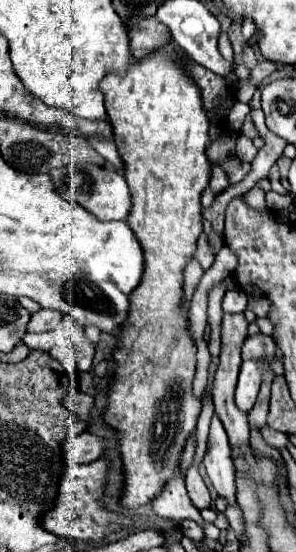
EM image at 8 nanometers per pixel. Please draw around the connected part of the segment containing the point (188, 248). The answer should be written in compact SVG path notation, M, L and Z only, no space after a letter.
M171 39L157 49L157 53L149 53L149 57L129 63L125 75L107 73L101 81L107 117L113 125L119 155L125 161L125 179L133 199L127 223L145 251L145 275L141 285L129 297L129 319L123 325L123 335L115 349L117 369L105 409L105 421L119 431L121 457L127 477L121 501L125 507L137 507L155 499L165 481L177 475L177 463L185 439L195 429L201 413L201 401L193 397L191 389L195 377L195 345L187 331L187 311L181 307L181 295L183 269L193 257L195 243L201 233L201 193L211 179L211 161L207 157L211 123L201 101L201 91L197 89L197 83L185 75L183 61L185 51Z

